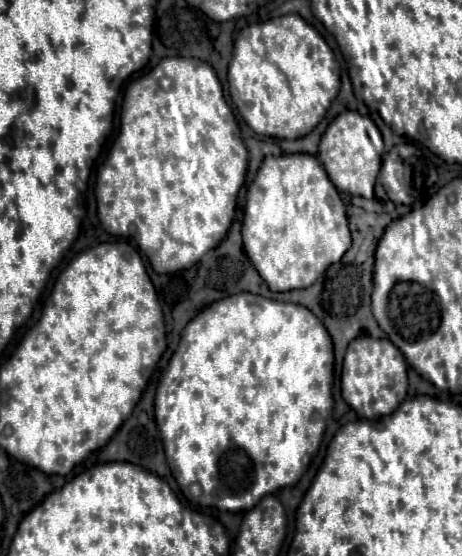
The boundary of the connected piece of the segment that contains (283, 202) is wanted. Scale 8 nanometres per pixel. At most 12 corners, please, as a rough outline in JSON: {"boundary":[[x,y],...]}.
{"boundary":[[314,155],[264,157],[242,241],[272,291],[310,287],[350,249]]}

